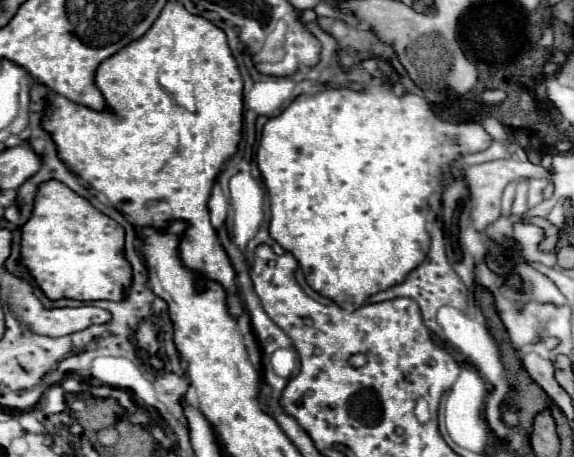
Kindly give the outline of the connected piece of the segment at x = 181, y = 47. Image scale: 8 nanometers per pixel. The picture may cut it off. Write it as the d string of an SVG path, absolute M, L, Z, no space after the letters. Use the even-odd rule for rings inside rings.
M170 1L162 9L154 25L146 31L146 35L142 35L142 39L132 41L122 51L100 63L96 71L96 85L106 97L106 101L110 101L108 111L92 111L84 105L72 103L66 97L50 93L48 113L42 125L52 135L58 147L58 157L78 177L88 181L96 191L104 193L110 205L118 207L126 201L134 203L134 213L124 215L132 217L130 223L136 227L164 227L174 219L186 219L190 227L186 229L180 243L182 263L188 269L204 273L206 279L218 281L228 293L230 313L234 317L240 315L242 305L236 295L236 273L216 237L216 229L212 227L208 215L208 197L214 179L220 173L220 165L236 153L236 147L242 137L244 83L238 71L238 63L228 47L226 33L208 19L188 13L180 1ZM158 67L174 67L174 75L178 75L178 87L174 87L174 93L164 89L164 85L160 83Z

